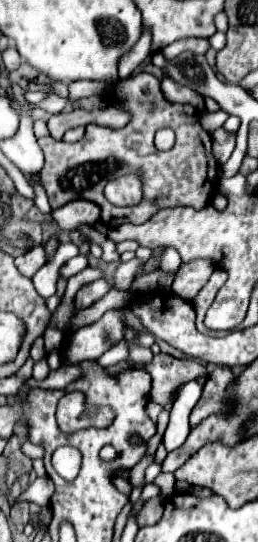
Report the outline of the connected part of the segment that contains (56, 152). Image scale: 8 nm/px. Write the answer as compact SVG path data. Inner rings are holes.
M140 72L116 84L116 108L132 112L132 122L122 130L88 124L86 134L78 142L54 140L52 136L38 138L44 152L44 166L36 174L36 182L44 186L52 210L72 202L90 200L100 206L100 220L108 228L120 224L142 224L160 208L208 204L212 190L218 186L218 162L212 156L212 140L204 138L204 130L198 122L196 110L190 104L172 104L160 92L160 80L152 74ZM172 128L176 142L170 150L160 152L154 148L154 130ZM122 174L140 174L142 200L136 206L118 208L104 198L104 186L108 180L116 180Z

